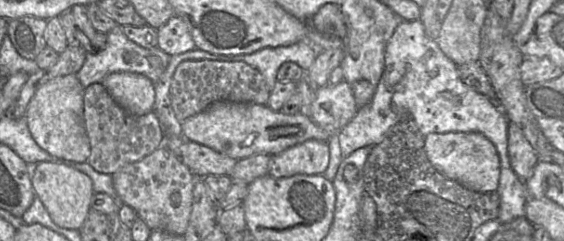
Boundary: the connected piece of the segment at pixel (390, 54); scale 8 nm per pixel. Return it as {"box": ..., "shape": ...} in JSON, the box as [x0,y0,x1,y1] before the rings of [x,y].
{"box":[338,20,528,224],"shape":[[[401,20],[398,24],[394,33],[392,34],[391,38],[388,40],[386,47],[385,47],[385,64],[384,64],[384,71],[382,76],[378,82],[376,91],[370,103],[366,104],[364,107],[360,108],[354,118],[338,132],[338,139],[339,139],[339,146],[342,153],[342,157],[345,158],[353,153],[355,150],[360,149],[362,147],[373,147],[374,145],[379,144],[387,135],[388,131],[403,117],[403,116],[410,116],[415,121],[419,131],[422,133],[423,136],[429,133],[448,133],[448,132],[478,132],[486,136],[495,146],[496,151],[499,156],[500,161],[500,176],[499,176],[499,184],[497,188],[497,193],[500,197],[500,208],[499,208],[499,216],[498,220],[504,224],[509,223],[513,219],[518,217],[525,216],[525,206],[528,201],[528,193],[525,186],[525,182],[521,181],[517,174],[511,167],[509,154],[508,154],[508,125],[509,121],[506,115],[503,113],[501,108],[499,107],[499,102],[494,103],[488,97],[478,93],[477,91],[473,90],[472,88],[468,87],[460,78],[459,69],[457,65],[451,61],[440,49],[439,45],[437,44],[436,40],[429,38],[425,32],[424,26],[422,22],[418,20],[407,21]]]}

